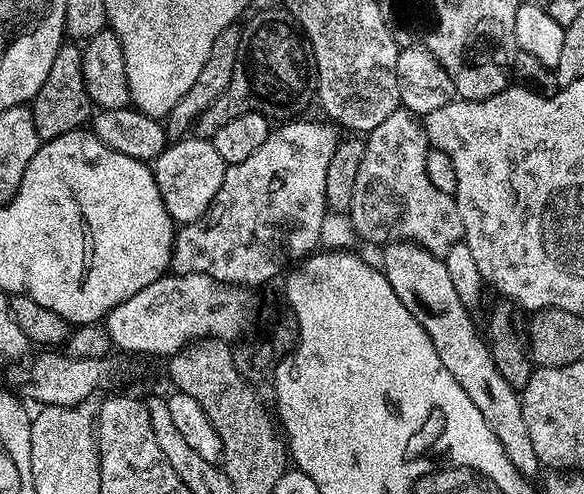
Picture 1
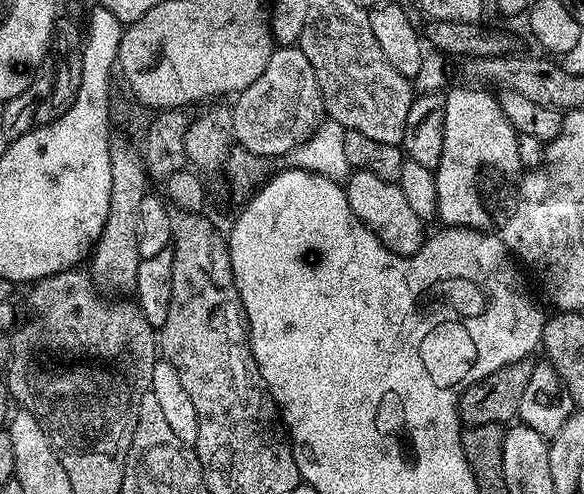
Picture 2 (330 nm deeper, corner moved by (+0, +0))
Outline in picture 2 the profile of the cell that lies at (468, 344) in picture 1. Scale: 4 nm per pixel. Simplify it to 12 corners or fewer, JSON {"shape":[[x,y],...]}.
{"shape":[[353,171],[350,210],[390,250],[412,256],[425,221],[399,183]]}

